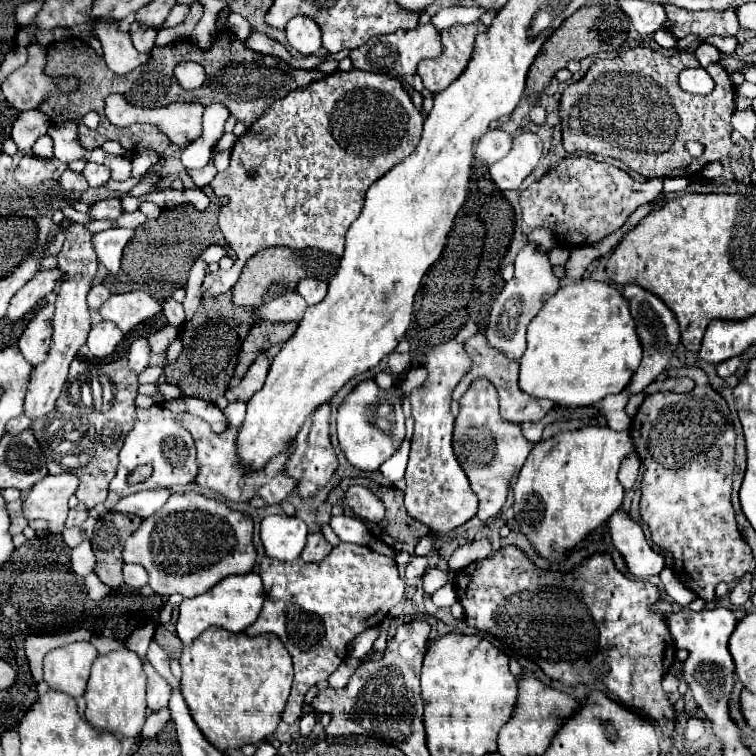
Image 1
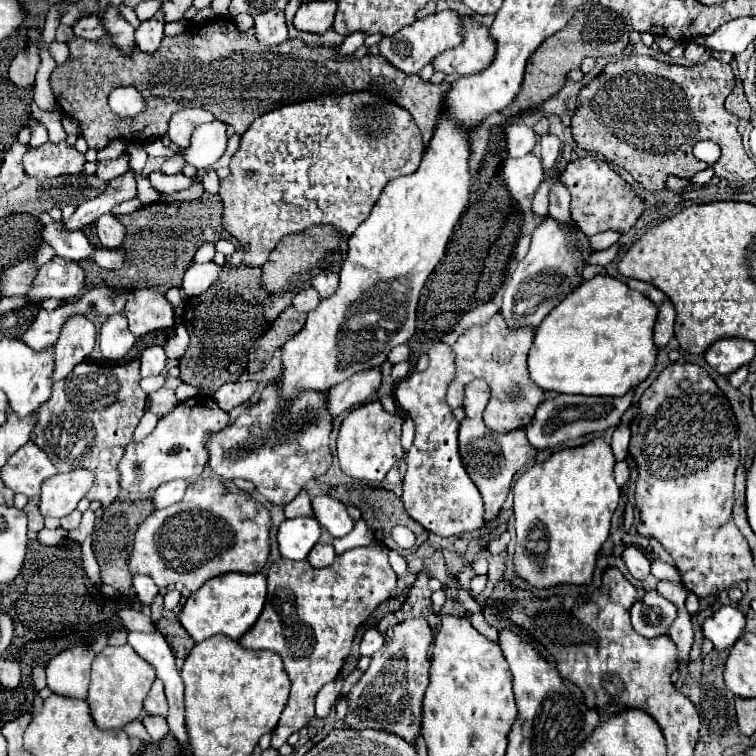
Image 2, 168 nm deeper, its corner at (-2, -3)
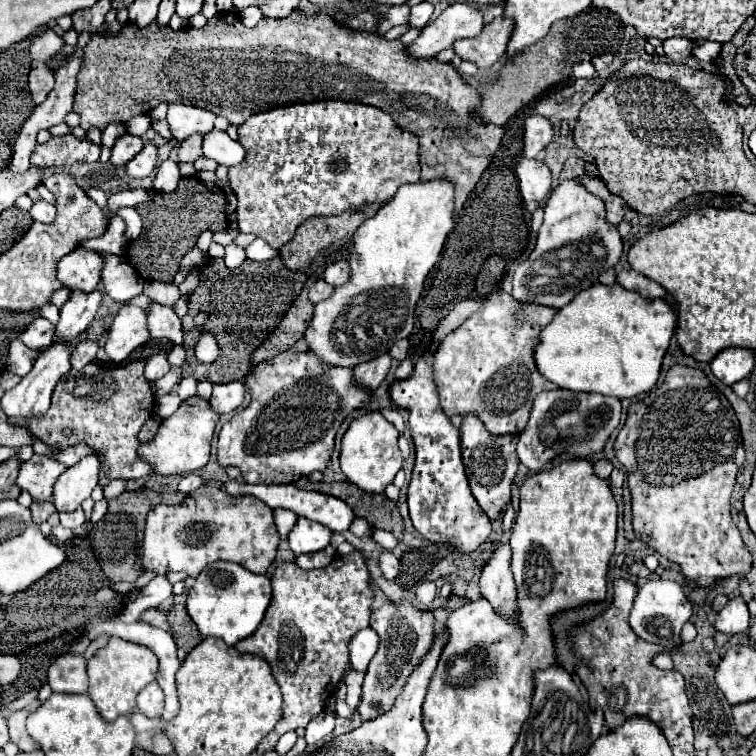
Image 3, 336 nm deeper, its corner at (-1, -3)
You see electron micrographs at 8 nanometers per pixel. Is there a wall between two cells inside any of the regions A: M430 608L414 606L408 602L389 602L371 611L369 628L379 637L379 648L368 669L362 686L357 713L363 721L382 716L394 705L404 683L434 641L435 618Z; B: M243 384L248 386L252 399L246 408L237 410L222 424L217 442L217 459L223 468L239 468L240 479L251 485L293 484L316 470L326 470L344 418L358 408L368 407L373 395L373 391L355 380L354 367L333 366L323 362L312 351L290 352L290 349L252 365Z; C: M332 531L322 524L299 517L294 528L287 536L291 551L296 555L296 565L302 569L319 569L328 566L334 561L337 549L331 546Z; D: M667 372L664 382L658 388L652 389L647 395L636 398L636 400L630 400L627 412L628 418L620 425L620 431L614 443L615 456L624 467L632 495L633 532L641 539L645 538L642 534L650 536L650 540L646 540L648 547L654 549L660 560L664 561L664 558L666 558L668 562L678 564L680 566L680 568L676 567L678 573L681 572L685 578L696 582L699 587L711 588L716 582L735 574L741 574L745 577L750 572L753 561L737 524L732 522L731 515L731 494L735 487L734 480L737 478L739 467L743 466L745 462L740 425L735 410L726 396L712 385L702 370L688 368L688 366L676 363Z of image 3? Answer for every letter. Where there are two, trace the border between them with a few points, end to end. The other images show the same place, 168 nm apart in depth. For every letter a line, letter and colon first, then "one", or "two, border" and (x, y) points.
A: one
B: one
C: two, border (330, 545), (317, 552), (296, 555)
D: one

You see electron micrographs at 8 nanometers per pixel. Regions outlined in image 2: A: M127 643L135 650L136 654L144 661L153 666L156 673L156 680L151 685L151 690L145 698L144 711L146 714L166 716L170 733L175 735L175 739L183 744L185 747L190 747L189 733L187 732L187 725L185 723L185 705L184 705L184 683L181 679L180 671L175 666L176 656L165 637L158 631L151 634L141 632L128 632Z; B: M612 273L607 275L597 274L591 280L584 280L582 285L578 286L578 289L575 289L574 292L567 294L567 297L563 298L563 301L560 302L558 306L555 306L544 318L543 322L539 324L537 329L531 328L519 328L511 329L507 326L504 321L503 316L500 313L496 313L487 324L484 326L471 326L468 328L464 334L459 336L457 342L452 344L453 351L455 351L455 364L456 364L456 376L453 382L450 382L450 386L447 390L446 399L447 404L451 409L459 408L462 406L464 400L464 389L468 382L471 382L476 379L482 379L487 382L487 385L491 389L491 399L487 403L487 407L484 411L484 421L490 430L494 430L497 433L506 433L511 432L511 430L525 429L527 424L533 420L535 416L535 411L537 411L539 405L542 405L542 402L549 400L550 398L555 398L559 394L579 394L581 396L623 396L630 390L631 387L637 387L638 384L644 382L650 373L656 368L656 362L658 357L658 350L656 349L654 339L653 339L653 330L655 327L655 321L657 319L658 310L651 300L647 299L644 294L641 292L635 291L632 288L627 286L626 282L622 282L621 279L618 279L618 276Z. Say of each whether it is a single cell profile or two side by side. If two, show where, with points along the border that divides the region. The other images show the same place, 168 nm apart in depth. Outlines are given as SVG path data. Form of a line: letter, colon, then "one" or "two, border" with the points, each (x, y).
A: two, border (156, 679), (163, 685), (167, 702), (166, 717)
B: two, border (534, 329), (527, 352), (528, 376), (541, 389), (555, 391), (558, 394)

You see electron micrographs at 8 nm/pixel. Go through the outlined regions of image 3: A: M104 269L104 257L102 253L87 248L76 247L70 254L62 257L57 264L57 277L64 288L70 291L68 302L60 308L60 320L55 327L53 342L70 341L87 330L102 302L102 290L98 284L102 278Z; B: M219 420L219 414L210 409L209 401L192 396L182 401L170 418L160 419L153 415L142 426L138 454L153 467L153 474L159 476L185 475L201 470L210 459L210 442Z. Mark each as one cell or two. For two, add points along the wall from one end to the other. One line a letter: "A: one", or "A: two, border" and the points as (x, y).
A: two, border (97, 289), (87, 292), (79, 289), (72, 289), (70, 291)
B: two, border (161, 419), (155, 434), (148, 441), (141, 443)

